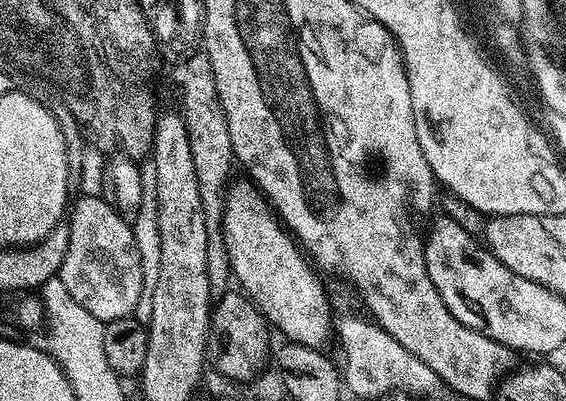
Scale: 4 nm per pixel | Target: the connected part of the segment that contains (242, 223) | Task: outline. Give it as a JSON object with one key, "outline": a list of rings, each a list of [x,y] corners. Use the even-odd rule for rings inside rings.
{"outline":[[[244,183],[237,184],[230,190],[229,197],[225,200],[225,213],[221,216],[221,232],[225,235],[223,251],[229,258],[232,279],[241,283],[240,291],[260,309],[276,331],[278,328],[282,332],[286,341],[320,349],[331,340],[329,296],[325,293],[320,278],[313,273],[314,265],[303,255],[296,239],[283,227],[264,195],[252,183]]]}

